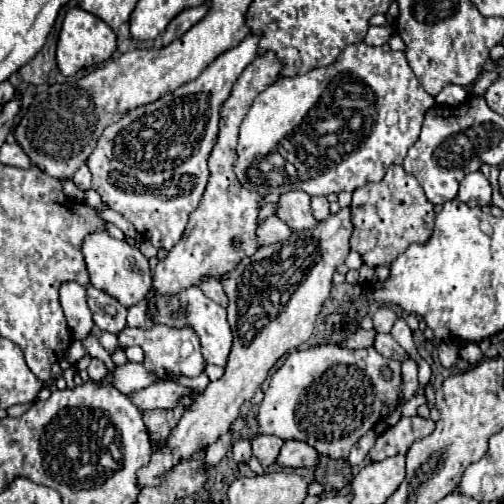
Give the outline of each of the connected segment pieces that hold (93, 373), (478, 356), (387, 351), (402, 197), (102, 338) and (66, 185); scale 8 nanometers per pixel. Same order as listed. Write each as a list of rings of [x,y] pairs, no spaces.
[[[91,359],[89,367],[87,367],[87,373],[93,381],[101,381],[101,377],[105,377],[105,373],[107,373],[107,367],[101,359]]]
[[[465,343],[465,345],[461,345],[459,347],[459,359],[465,359],[465,361],[469,361],[471,365],[477,365],[479,361],[483,361],[485,359],[485,355],[483,355],[483,351],[479,349],[479,345],[477,343]]]
[[[385,333],[385,335],[377,335],[373,347],[375,347],[383,357],[403,361],[403,347],[401,347],[389,333]]]
[[[391,165],[379,183],[369,183],[353,191],[351,223],[351,251],[357,251],[369,267],[389,267],[411,243],[423,245],[429,241],[435,225],[435,213],[433,203],[425,197],[419,181],[405,173],[401,165]]]
[[[101,332],[99,334],[98,339],[100,344],[112,355],[117,349],[119,349],[118,345],[118,336],[117,335],[112,335],[109,332]]]
[[[71,179],[68,180],[64,180],[61,182],[62,183],[62,188],[63,188],[63,192],[64,194],[70,198],[70,199],[74,199],[74,200],[78,200],[80,202],[85,202],[84,199],[84,192],[81,191],[74,183]]]

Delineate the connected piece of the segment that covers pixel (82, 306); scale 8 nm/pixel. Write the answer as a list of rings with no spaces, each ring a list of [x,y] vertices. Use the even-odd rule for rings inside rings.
[[[65,281],[59,285],[59,303],[63,307],[67,325],[75,339],[83,339],[93,329],[91,311],[85,301],[85,287],[75,281]]]

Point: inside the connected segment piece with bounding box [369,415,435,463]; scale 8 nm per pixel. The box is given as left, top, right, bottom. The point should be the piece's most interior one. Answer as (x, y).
(396, 439)

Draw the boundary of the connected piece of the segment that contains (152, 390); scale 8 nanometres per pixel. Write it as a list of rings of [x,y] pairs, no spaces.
[[[159,381],[145,389],[133,391],[129,397],[135,407],[147,411],[147,409],[173,409],[173,405],[177,405],[179,397],[185,393],[191,393],[191,389],[177,385],[175,381]]]

